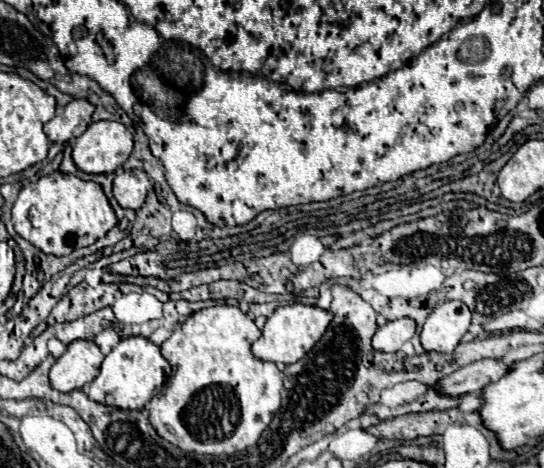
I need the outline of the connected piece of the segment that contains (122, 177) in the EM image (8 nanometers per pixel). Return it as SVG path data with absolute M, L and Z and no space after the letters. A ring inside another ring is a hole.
M120 170L114 178L114 198L122 208L138 210L148 194L150 182L144 170Z

